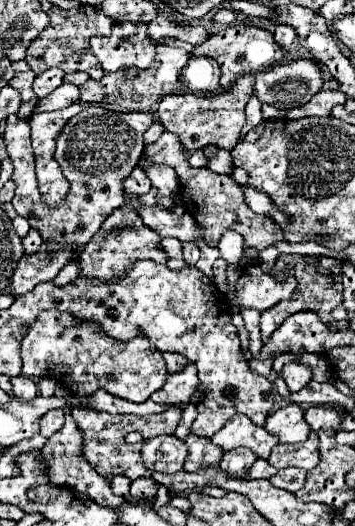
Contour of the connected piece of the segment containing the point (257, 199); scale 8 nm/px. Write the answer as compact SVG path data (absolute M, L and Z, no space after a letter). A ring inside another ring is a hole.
M245 185L243 191L245 191L245 201L247 201L247 205L249 205L255 213L269 215L269 217L275 219L283 229L289 229L289 217L287 217L283 211L279 211L265 193L261 193L261 191L257 191L257 189L249 187L249 185Z

